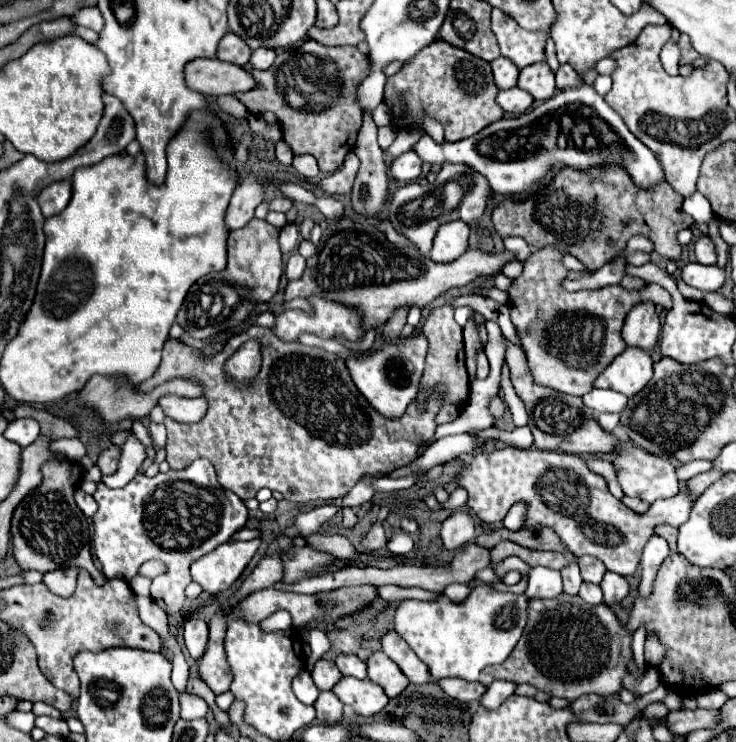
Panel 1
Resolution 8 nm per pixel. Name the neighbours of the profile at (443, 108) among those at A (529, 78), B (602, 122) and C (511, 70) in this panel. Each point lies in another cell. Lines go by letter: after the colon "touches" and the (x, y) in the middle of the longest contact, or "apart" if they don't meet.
A: apart
B: touches (475, 133)
C: touches (493, 77)

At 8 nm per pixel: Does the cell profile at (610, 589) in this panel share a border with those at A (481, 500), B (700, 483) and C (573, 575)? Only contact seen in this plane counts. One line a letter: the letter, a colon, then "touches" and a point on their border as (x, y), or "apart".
A: touches (617, 573)
B: apart
C: apart

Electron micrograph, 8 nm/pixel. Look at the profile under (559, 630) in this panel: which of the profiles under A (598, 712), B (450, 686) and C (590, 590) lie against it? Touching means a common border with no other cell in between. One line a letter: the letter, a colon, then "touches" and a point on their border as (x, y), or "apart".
A: touches (595, 694)
B: touches (482, 683)
C: touches (586, 601)

